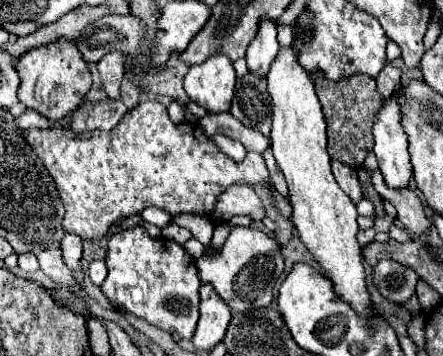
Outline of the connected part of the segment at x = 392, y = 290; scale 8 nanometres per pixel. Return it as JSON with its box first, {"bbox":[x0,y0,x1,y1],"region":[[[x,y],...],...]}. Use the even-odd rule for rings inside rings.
{"bbox":[373,259,419,303],"region":[[[391,259],[379,261],[379,265],[373,269],[373,283],[377,291],[395,303],[403,303],[415,293],[417,279],[419,277],[413,269],[403,267]]]}

